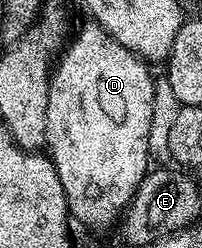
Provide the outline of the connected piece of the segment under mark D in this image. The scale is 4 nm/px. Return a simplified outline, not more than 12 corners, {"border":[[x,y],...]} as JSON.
{"border":[[91,21],[48,80],[69,216],[119,224],[150,170],[156,79]]}

